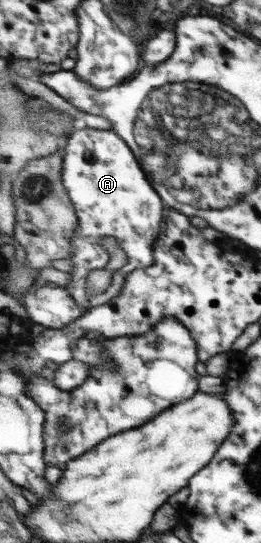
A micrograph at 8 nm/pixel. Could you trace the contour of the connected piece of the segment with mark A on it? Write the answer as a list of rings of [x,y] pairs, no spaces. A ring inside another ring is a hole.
[[[87,127],[74,130],[63,150],[63,184],[75,204],[80,224],[79,231],[73,235],[74,254],[68,258],[72,261],[72,272],[66,289],[88,313],[90,309],[106,305],[122,293],[128,275],[154,265],[154,243],[158,241],[163,229],[166,205],[140,160],[114,130]],[[102,237],[114,237],[117,240],[127,263],[112,273],[112,285],[104,295],[90,295],[84,281],[90,272],[106,269],[110,263],[108,251],[101,247]]]

